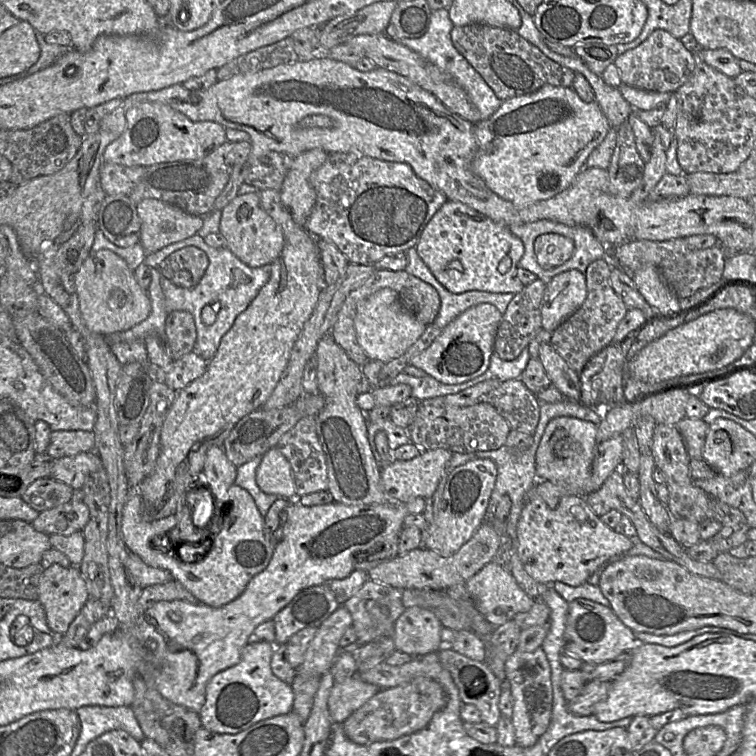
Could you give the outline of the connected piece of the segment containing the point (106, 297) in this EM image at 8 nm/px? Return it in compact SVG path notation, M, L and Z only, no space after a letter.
M109 249L90 253L73 277L82 318L95 333L109 335L129 330L150 314L147 291L138 284L126 261Z

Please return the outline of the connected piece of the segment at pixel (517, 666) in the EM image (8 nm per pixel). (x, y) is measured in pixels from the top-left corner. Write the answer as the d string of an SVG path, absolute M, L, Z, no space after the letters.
M541 647L533 652L516 650L505 662L505 674L513 697L511 720L515 745L523 748L532 747L546 732L552 717L553 691L549 661Z

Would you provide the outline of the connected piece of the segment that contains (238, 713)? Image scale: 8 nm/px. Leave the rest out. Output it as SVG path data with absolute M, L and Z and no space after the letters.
M247 643L241 651L238 664L211 678L206 686L205 703L198 713L202 728L217 734L237 734L260 721L285 715L292 711L294 693L291 686L278 679L271 670L273 650L273 643Z

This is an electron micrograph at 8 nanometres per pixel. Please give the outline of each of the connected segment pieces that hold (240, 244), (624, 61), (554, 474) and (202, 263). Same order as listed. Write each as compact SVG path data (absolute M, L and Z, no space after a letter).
M258 192L237 195L222 209L219 232L225 238L226 247L249 267L272 264L286 242L281 227L262 208Z
M663 29L654 30L637 47L627 50L615 59L623 84L642 90L669 92L678 90L691 76L695 69L695 59L685 48L680 39Z
M571 416L551 419L541 437L535 455L535 467L539 480L558 485L576 484L584 489L590 479L595 456L597 425Z
M195 246L179 249L159 265L162 277L183 288L192 288L200 281L209 264L207 254Z

